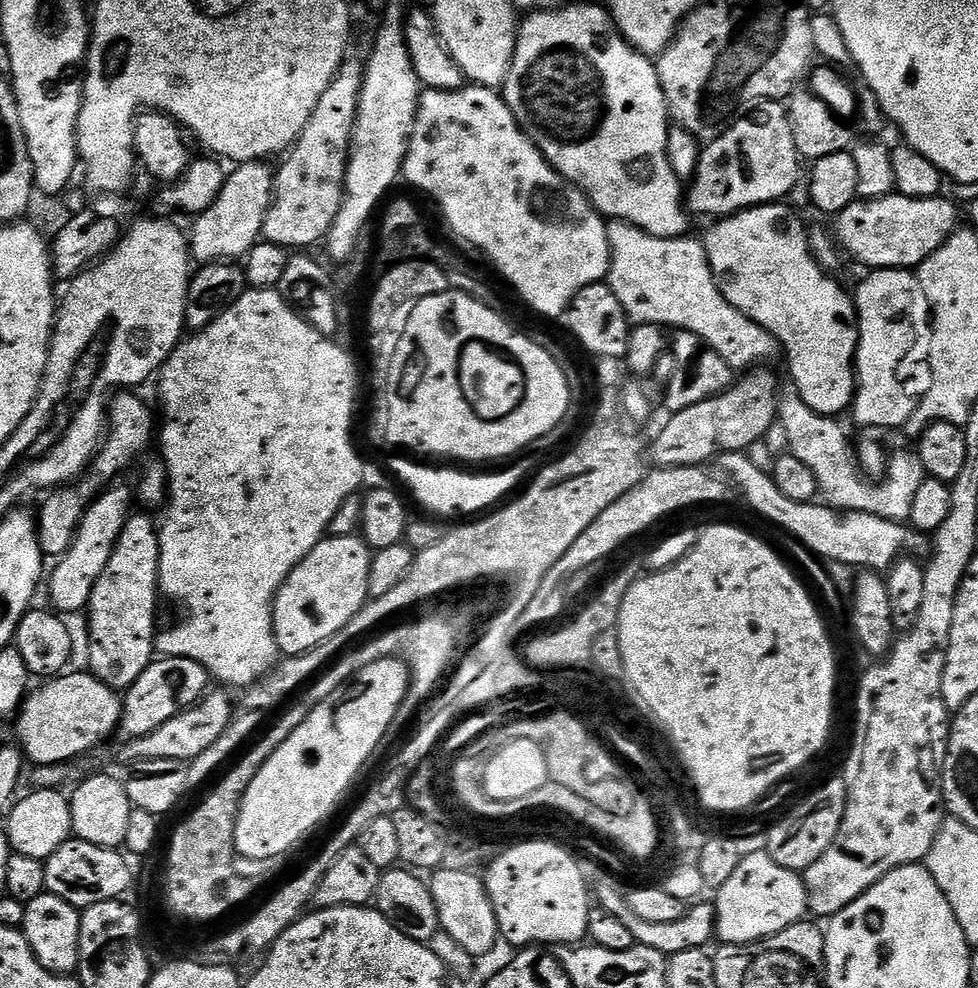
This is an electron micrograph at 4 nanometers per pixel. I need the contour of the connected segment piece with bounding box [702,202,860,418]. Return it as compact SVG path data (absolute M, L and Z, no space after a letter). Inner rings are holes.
M784 202L760 204L757 208L743 208L741 212L736 212L732 216L717 219L713 223L716 225L705 236L702 236L702 243L708 255L708 265L712 268L716 285L720 287L720 292L726 298L726 302L730 302L730 306L734 306L742 314L746 314L746 318L761 324L773 336L777 345L783 351L784 348L788 351L788 364L792 367L792 380L796 383L795 395L800 396L802 402L806 402L806 406L810 406L810 410L823 416L836 418L841 415L839 412L847 413L851 409L852 401L856 398L856 347L860 337L860 324L856 320L856 301L850 295L849 289L847 292L816 259L812 251L810 228L800 221L800 216L794 209L787 208L786 205L787 203Z

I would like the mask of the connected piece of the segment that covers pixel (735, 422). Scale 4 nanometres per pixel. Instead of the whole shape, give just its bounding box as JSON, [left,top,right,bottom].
[648,366,779,468]

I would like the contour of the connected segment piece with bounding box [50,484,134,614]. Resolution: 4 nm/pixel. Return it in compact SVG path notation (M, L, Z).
M118 485L105 489L89 503L80 527L76 529L76 537L72 540L71 547L55 561L56 569L53 572L51 569L53 604L51 607L57 613L83 613L87 609L88 599L94 590L95 583L98 582L98 578L111 560L118 538L132 510L130 507L132 496L134 500L133 489L131 492L128 487Z

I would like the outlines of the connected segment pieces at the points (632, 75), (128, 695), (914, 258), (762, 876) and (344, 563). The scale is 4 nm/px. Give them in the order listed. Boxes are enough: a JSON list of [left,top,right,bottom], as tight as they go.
[[502,3,689,240],[119,656,210,742],[834,194,961,270],[715,851,809,945],[273,535,373,657]]

